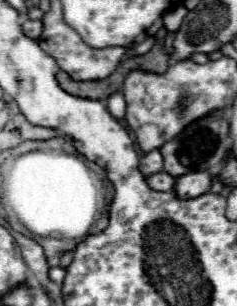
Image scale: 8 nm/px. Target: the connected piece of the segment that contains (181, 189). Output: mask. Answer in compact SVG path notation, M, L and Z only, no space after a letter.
M193 171L193 173L187 173L185 177L177 177L175 193L181 199L199 197L211 189L211 181L213 181L213 175L209 171Z

